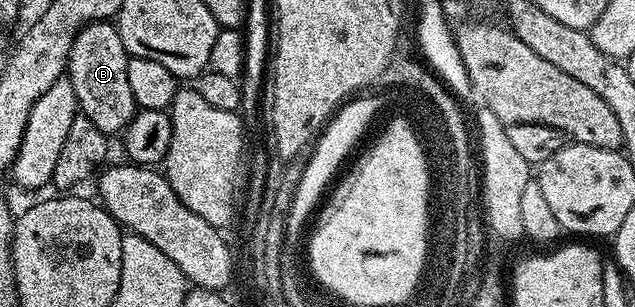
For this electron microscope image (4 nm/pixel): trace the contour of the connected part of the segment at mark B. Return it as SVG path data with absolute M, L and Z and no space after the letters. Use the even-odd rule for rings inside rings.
M93 21L84 27L76 36L68 55L66 76L74 88L79 111L109 136L123 133L138 111L130 82L127 81L129 59L121 36L109 21Z

